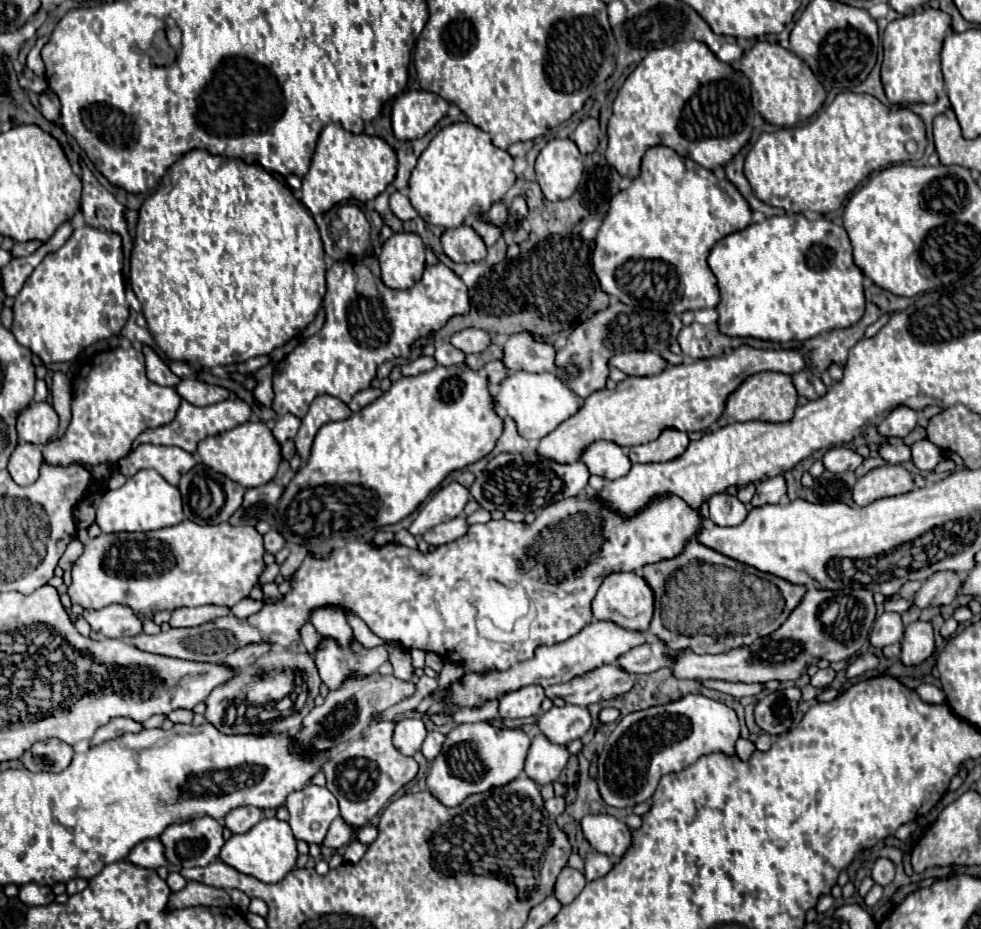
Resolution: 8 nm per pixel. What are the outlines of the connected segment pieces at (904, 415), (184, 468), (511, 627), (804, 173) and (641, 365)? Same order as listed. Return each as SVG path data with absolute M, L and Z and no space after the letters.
M899 406L877 426L877 432L883 438L893 438L893 436L905 438L915 426L917 426L917 412L911 408Z
M139 444L119 460L115 466L123 476L133 476L143 468L157 470L169 484L177 486L179 478L195 466L195 458L177 448L177 446L153 446L153 444Z
M665 496L653 500L637 516L625 518L597 500L567 498L559 504L551 504L537 514L533 524L489 520L487 524L473 524L465 536L435 548L433 552L411 550L401 544L385 544L373 550L365 542L347 542L345 548L333 550L327 560L307 556L299 570L291 578L293 590L277 604L265 604L261 612L249 618L237 618L233 614L195 628L169 628L159 634L139 634L131 638L143 652L175 656L197 662L221 662L225 654L251 642L269 640L289 648L299 640L299 628L309 622L309 616L319 606L341 606L343 610L361 616L371 632L397 642L407 650L421 648L425 652L439 654L445 662L467 666L469 672L485 674L491 670L507 670L517 662L535 656L537 646L553 646L581 632L591 624L591 600L599 590L599 584L613 572L639 570L645 564L653 564L665 558L673 558L683 552L683 544L695 536L701 528L697 510L691 510L681 498Z
M841 92L807 124L761 134L745 158L745 176L755 196L769 206L785 208L787 212L811 210L817 214L827 214L831 210L837 210L843 200L855 190L855 186L873 170L895 162L919 160L924 155L926 146L925 126L921 118L908 107L887 107L871 94Z
M655 352L617 354L609 364L623 370L627 376L655 376L663 368L667 368L667 360Z

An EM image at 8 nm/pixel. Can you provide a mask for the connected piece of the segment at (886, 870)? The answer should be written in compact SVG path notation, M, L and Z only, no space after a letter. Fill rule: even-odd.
M879 858L871 870L871 878L879 884L879 886L887 886L893 882L895 878L895 866L889 858Z

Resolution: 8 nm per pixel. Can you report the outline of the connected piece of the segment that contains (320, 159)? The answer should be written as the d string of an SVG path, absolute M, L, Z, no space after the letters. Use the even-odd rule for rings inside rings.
M327 124L319 134L311 168L307 176L303 176L301 200L311 214L323 214L351 198L369 202L391 184L395 172L395 150L385 140L369 134L351 134L341 124Z

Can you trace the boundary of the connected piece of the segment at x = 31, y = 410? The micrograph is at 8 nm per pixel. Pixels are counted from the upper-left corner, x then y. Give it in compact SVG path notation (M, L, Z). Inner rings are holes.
M33 402L17 418L19 438L31 444L47 444L59 428L59 416L49 402Z

